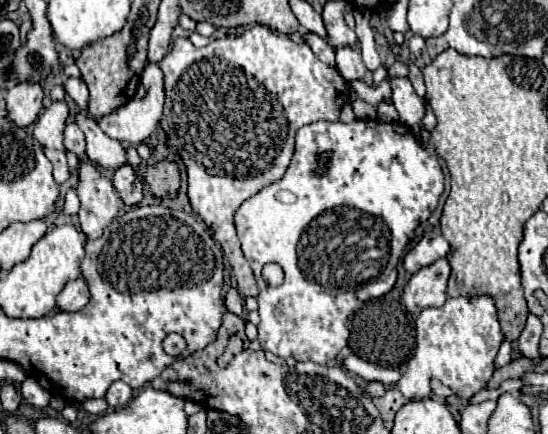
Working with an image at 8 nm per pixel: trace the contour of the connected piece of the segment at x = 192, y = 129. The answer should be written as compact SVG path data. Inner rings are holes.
M255 24L253 28L245 30L243 34L239 36L227 35L224 38L216 38L211 40L206 47L195 48L187 38L177 38L171 46L171 50L165 54L165 58L159 62L159 68L163 72L163 86L165 86L165 112L163 112L163 118L161 118L161 128L165 130L167 134L167 146L177 152L187 168L187 196L189 196L189 202L193 206L193 210L201 216L201 220L211 228L213 232L213 238L221 244L221 250L223 254L227 256L227 260L231 262L231 268L233 268L233 274L237 278L237 290L243 297L257 297L259 293L258 288L255 287L255 278L253 278L253 272L249 268L249 262L245 260L243 252L241 252L241 246L239 246L239 240L237 240L237 232L235 232L235 224L233 224L233 212L239 208L239 204L257 194L263 186L279 180L289 162L291 162L291 156L293 156L293 150L295 150L295 134L297 130L303 126L303 124L309 124L309 122L317 122L317 120L338 121L339 114L341 114L341 108L343 104L349 100L349 86L345 82L345 78L339 74L339 70L335 66L329 66L325 62L321 62L313 50L307 46L307 44L297 44L293 42L289 36L283 36L283 34L277 34L273 30L269 30L267 26L261 26L261 24ZM215 62L219 62L219 84L211 84L213 80L203 80L203 78L211 78L211 66L217 66Z

